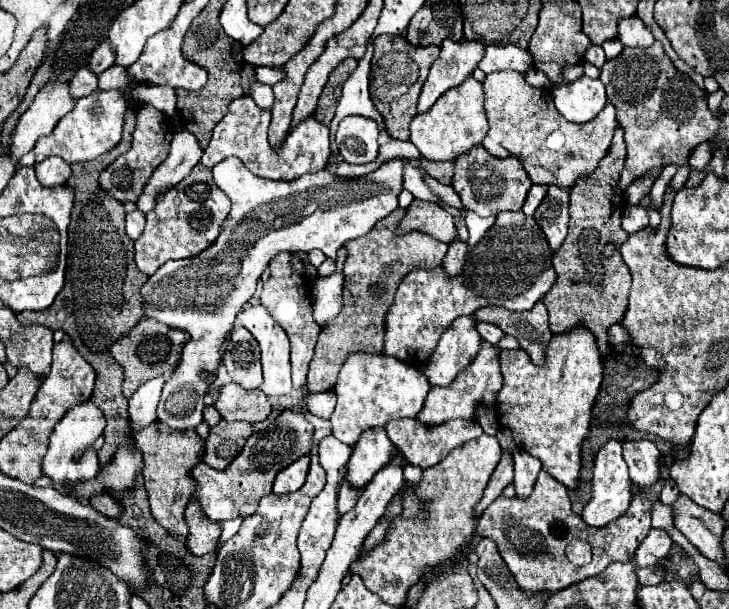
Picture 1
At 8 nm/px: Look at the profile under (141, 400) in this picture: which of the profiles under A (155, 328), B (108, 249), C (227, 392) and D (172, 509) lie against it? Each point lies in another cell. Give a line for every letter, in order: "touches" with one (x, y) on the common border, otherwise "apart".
A: touches (145, 382)
B: touches (128, 418)
C: apart
D: touches (144, 427)

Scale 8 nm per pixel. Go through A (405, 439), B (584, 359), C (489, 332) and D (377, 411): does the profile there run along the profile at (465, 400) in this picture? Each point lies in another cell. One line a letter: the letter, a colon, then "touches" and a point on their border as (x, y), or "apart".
A: touches (444, 421)
B: touches (501, 384)
C: touches (489, 345)
D: touches (423, 402)

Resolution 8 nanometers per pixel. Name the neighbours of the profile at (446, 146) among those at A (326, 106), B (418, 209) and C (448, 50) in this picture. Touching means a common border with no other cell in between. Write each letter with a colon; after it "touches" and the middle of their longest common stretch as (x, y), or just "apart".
A: apart
B: apart
C: touches (444, 93)

